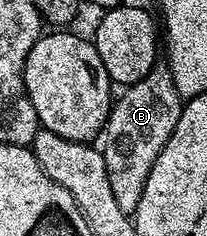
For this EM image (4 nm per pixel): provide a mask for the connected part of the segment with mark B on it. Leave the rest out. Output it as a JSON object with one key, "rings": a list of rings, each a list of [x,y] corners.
{"rings":[[[156,63],[149,73],[136,80],[137,82],[125,89],[110,105],[103,127],[106,145],[101,148],[111,190],[115,193],[119,208],[127,215],[136,211],[146,178],[150,175],[151,165],[170,139],[171,132],[175,130],[183,105],[166,63]]]}

